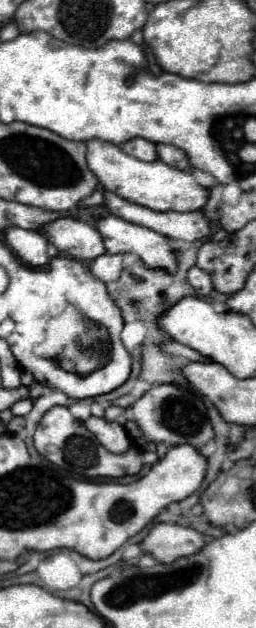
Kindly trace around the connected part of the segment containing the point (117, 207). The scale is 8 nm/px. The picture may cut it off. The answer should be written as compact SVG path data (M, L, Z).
M106 192L106 210L132 224L152 228L174 240L196 242L210 236L210 222L202 212L154 212L150 208L132 204L114 192Z

